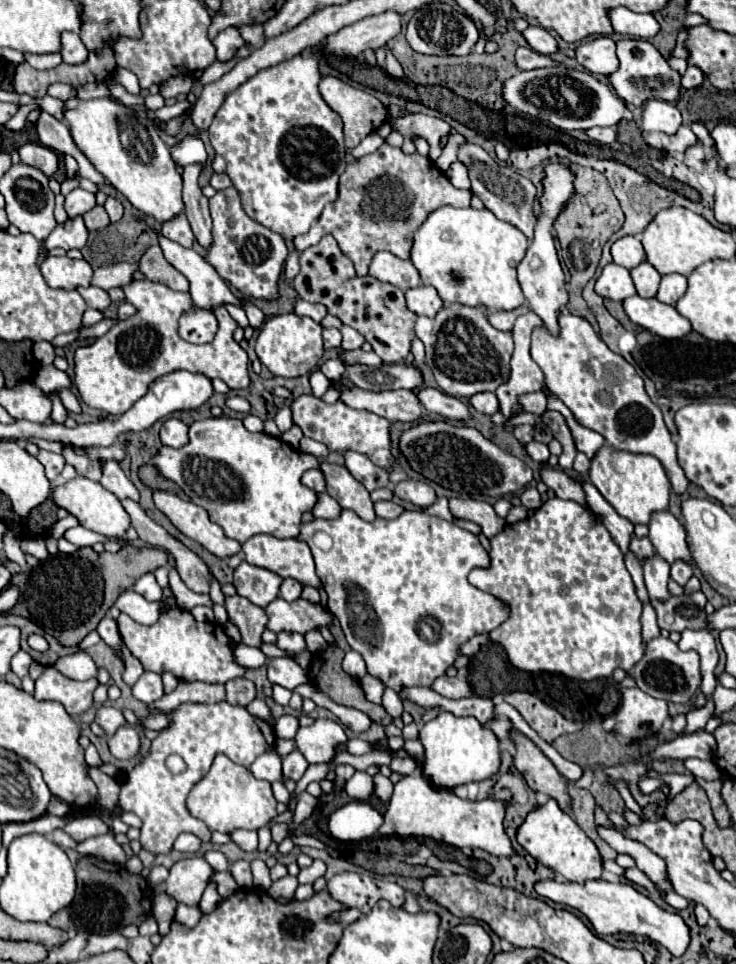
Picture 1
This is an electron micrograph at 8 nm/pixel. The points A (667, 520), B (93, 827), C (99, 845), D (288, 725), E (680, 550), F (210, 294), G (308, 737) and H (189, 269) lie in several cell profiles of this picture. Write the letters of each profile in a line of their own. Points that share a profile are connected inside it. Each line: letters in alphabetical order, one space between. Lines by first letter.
A E
B
C
D
F H
G

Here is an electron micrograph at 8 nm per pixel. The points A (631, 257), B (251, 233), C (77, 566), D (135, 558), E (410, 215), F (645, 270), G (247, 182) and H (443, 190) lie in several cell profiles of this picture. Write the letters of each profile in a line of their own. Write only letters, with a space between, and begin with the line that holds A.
A
B
C D
E H
F
G

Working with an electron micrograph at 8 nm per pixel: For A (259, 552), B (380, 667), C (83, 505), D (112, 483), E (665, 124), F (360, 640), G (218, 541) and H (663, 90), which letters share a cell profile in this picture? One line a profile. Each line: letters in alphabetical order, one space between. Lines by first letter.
A
B F
C
D
E
G
H

